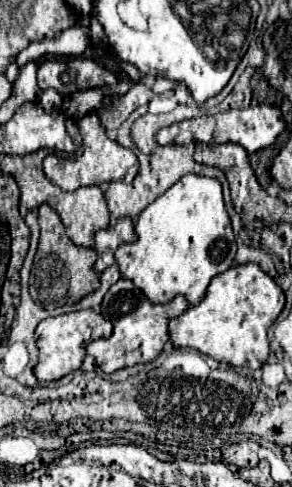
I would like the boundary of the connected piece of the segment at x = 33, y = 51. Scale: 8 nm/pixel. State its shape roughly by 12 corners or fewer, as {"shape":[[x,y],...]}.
{"shape":[[72,26],[54,40],[34,42],[16,56],[22,68],[42,54],[80,56],[88,26]]}

